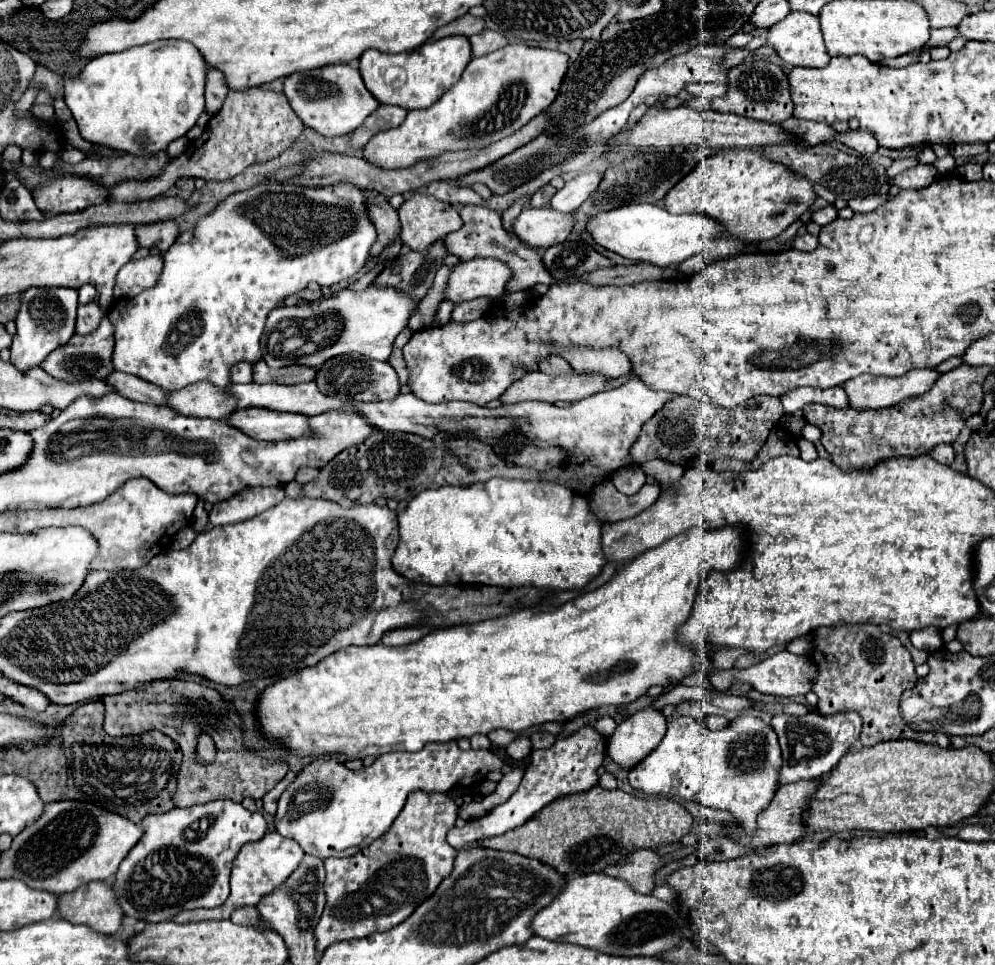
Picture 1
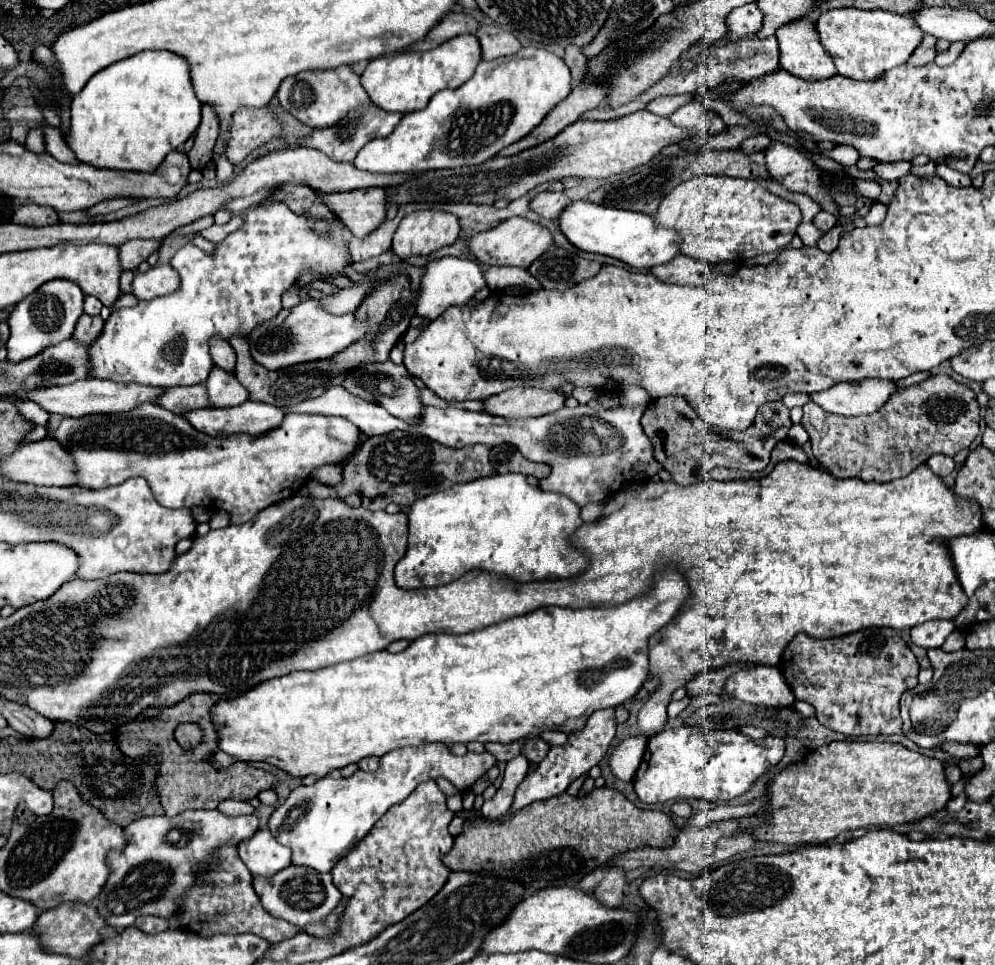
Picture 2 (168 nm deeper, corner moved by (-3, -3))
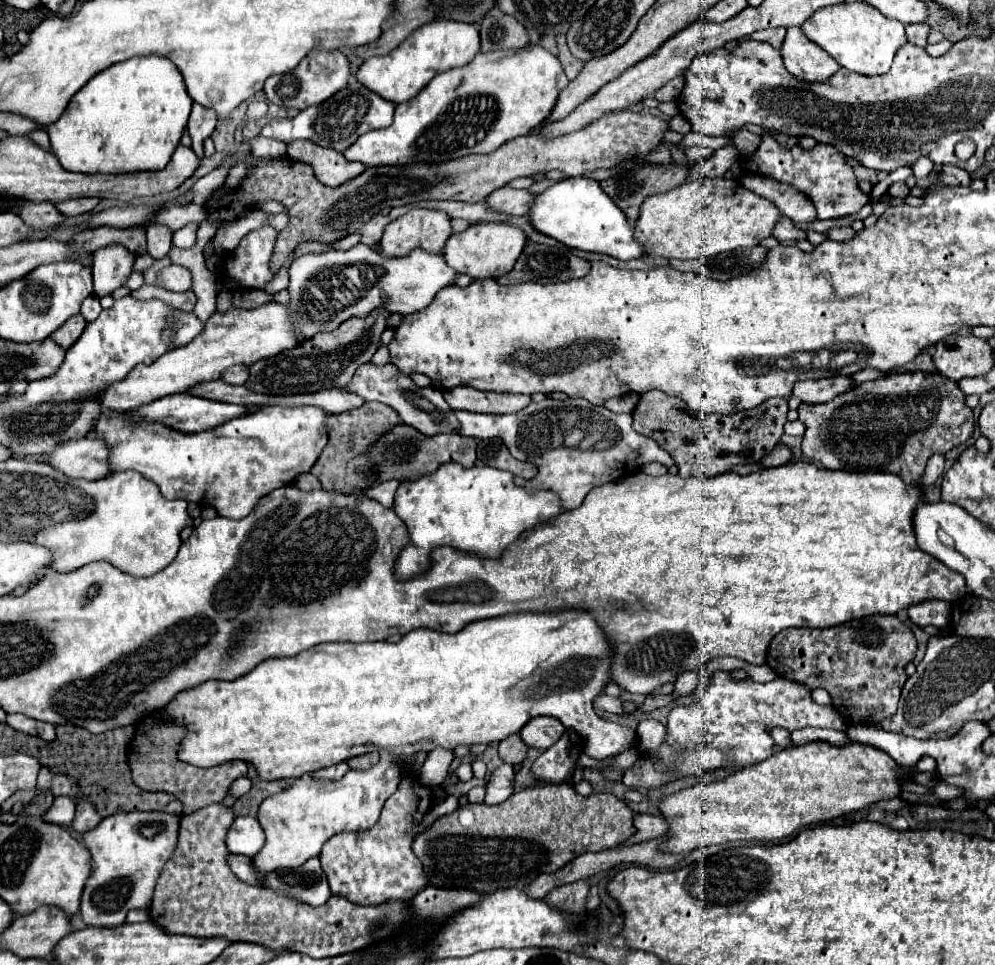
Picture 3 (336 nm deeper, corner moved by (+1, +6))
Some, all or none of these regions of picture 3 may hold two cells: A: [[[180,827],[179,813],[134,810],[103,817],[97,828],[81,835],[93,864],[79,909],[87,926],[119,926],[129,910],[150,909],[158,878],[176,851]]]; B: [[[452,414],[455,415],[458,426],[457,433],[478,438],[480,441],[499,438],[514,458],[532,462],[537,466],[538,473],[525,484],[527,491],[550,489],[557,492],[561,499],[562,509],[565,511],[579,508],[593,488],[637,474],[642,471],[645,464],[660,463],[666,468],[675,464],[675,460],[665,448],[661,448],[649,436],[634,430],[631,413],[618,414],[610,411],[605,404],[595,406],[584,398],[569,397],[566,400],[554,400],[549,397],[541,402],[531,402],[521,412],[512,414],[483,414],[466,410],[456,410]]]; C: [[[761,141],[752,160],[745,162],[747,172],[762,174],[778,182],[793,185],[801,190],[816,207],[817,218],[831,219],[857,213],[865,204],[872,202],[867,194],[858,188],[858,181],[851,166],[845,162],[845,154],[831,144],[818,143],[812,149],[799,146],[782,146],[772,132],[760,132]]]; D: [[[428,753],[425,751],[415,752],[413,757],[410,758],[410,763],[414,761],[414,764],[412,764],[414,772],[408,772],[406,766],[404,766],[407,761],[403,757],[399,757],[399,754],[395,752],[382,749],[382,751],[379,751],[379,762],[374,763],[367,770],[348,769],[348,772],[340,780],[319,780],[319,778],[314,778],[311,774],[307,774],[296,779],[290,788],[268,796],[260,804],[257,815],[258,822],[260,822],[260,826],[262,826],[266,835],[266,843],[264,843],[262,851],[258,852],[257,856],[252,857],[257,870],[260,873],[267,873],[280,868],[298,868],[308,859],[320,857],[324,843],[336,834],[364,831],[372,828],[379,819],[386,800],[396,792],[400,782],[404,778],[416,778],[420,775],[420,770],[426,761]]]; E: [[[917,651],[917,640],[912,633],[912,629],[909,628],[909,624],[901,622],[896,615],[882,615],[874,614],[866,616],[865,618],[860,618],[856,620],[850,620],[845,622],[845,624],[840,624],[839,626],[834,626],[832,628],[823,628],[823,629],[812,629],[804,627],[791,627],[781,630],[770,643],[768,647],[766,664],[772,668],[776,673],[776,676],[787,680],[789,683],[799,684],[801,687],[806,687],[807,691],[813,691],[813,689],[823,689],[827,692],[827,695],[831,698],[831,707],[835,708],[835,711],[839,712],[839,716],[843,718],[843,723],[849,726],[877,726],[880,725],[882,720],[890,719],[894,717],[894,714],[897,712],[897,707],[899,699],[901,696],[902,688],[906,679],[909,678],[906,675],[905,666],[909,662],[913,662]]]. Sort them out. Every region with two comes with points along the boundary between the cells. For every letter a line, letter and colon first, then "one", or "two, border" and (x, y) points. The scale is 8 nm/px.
A: one
B: one
C: one
D: one
E: one

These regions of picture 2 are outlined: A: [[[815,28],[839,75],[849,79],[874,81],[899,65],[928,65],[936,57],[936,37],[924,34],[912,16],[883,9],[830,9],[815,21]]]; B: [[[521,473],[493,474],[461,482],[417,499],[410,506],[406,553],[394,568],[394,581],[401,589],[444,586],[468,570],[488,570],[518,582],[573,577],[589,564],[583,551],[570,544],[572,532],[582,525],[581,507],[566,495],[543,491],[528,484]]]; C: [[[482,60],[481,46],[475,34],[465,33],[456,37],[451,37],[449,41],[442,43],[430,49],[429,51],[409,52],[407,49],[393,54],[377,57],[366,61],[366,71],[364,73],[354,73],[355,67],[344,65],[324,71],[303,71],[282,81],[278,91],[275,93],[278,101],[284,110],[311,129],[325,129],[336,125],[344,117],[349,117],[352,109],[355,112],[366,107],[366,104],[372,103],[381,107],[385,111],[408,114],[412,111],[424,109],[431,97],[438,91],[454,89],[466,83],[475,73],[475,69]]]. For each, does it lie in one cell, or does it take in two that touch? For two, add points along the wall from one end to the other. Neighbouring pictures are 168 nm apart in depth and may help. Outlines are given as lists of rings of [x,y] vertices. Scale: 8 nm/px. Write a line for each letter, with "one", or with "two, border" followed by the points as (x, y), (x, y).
A: two, border (925, 34), (909, 55), (907, 63)
B: one
C: two, border (360, 73), (360, 84), (371, 102)

